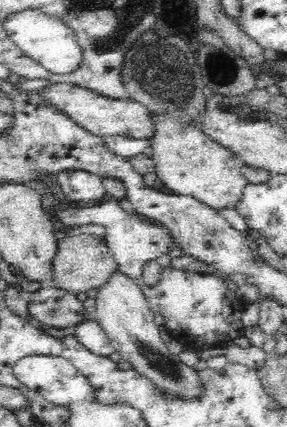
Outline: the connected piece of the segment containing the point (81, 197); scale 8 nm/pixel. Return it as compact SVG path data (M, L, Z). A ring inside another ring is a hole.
M70 170L56 175L62 196L76 203L99 203L106 198L103 179L82 170Z

